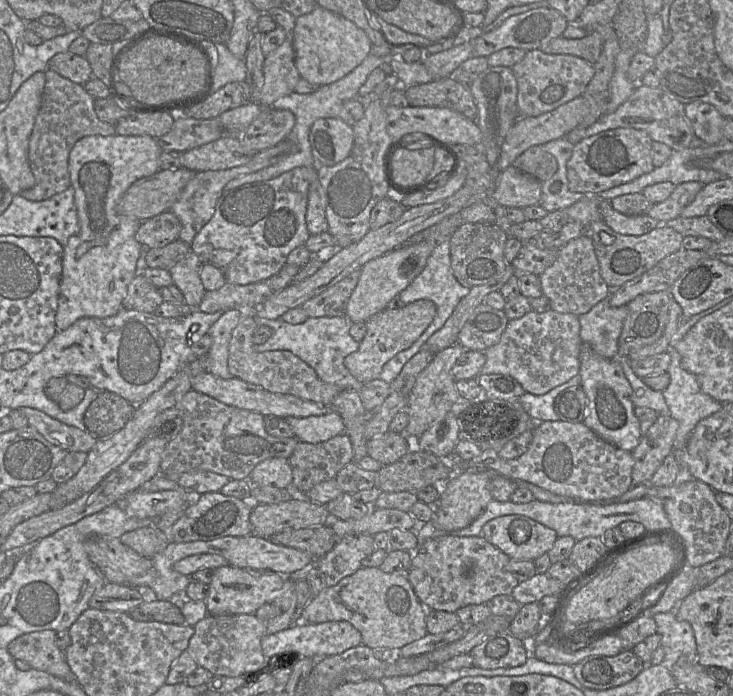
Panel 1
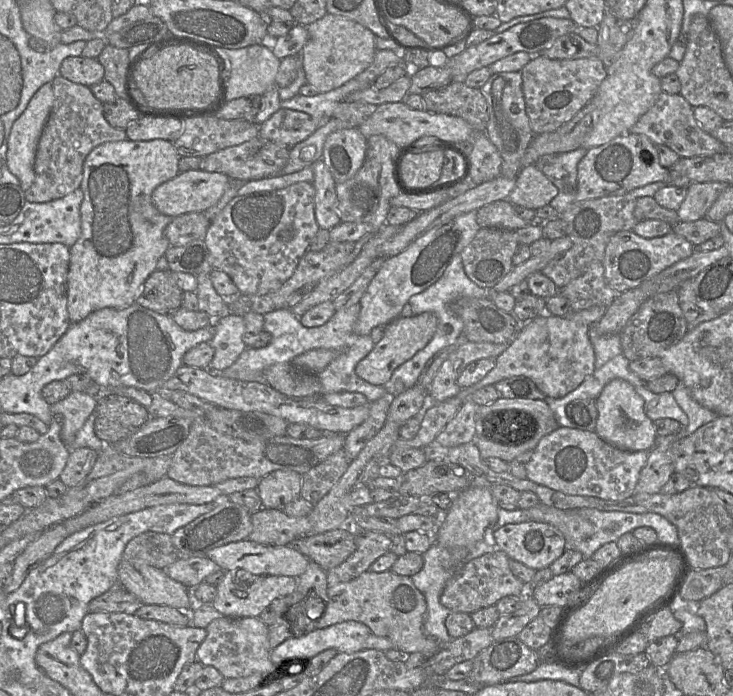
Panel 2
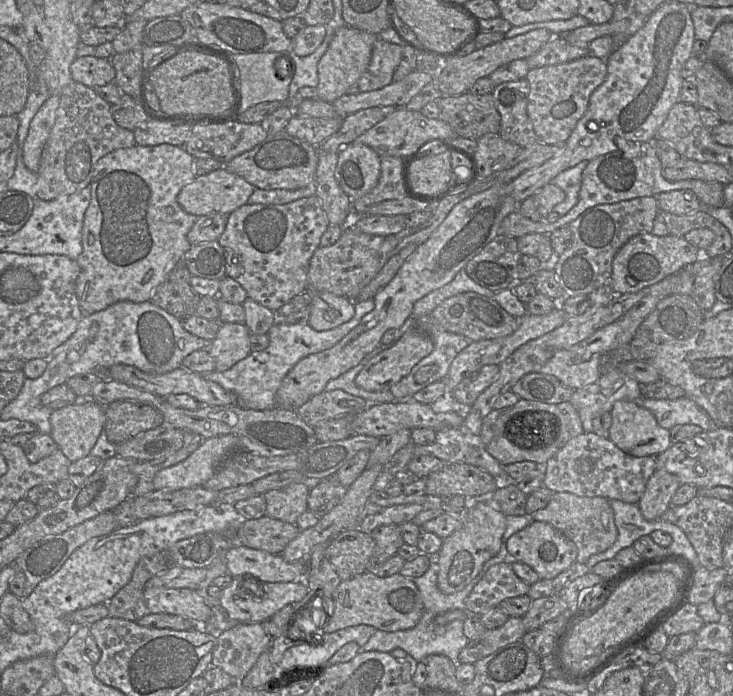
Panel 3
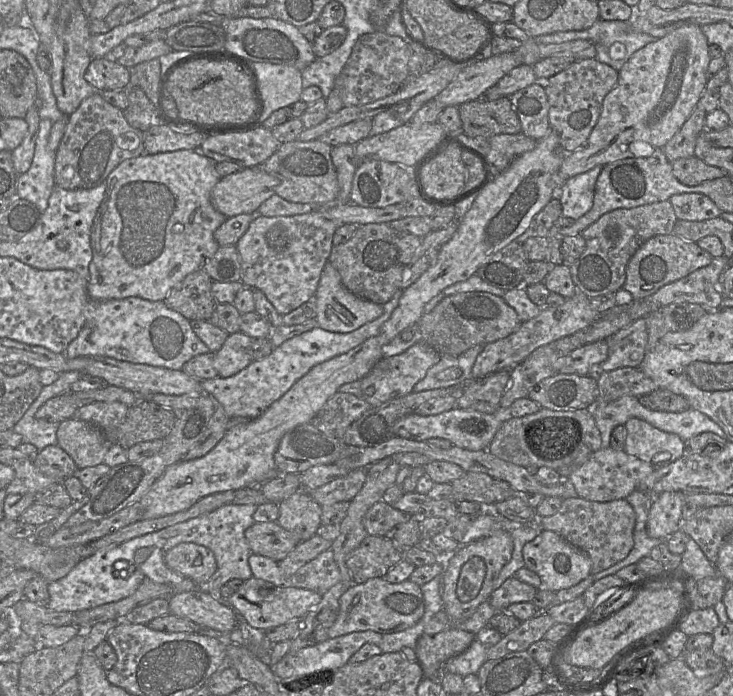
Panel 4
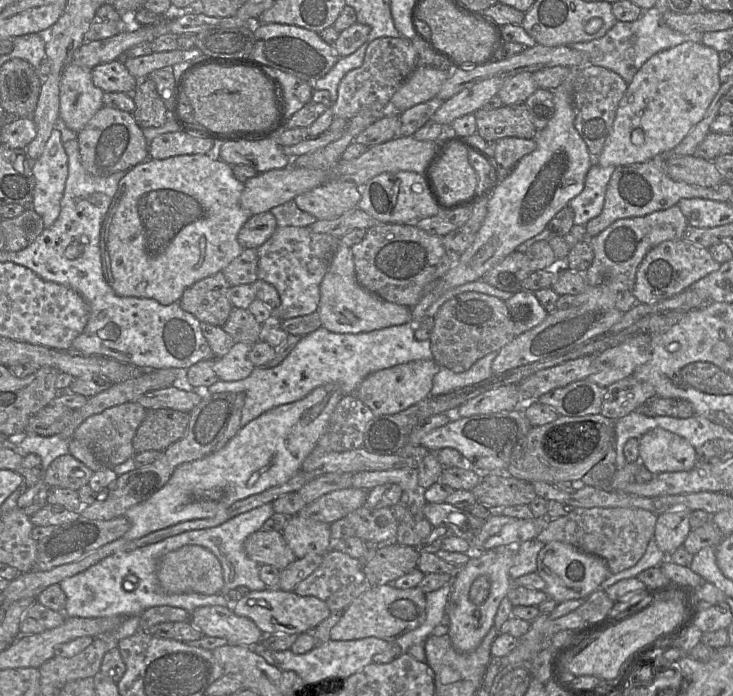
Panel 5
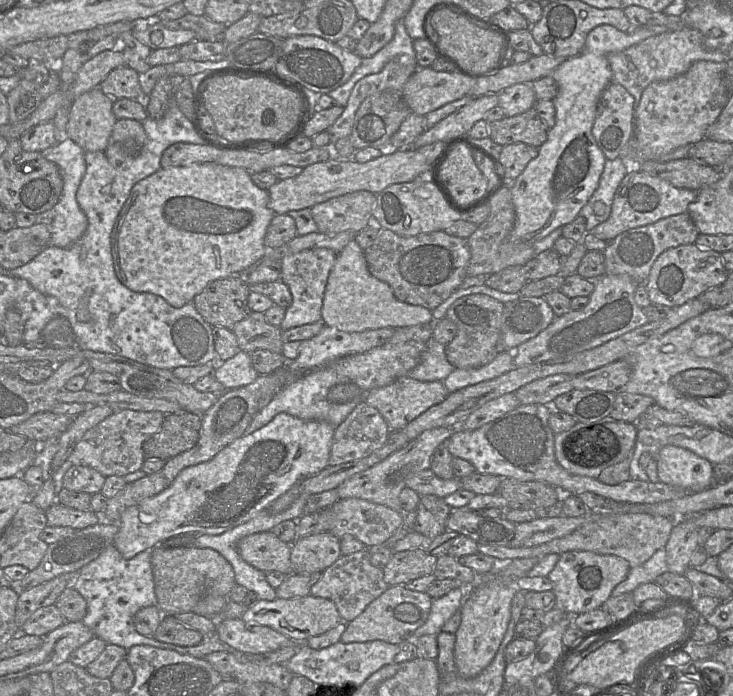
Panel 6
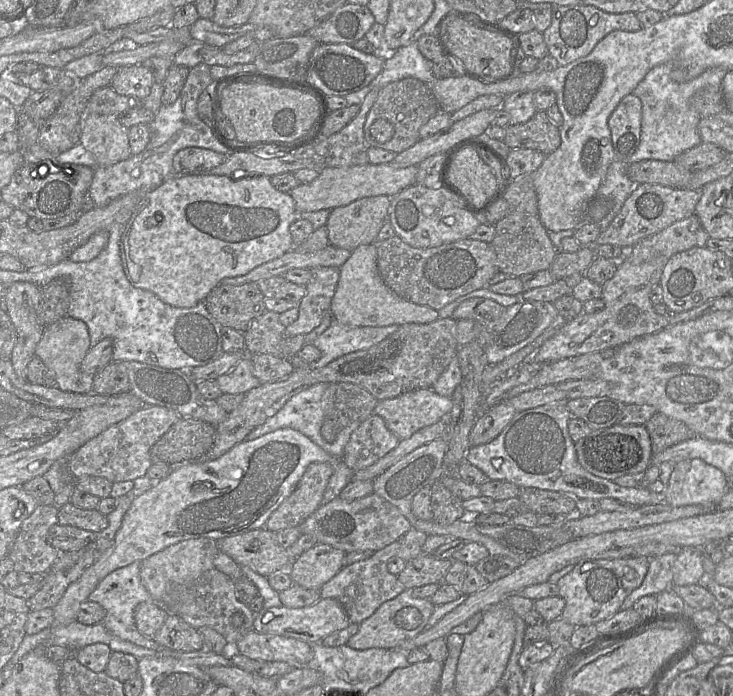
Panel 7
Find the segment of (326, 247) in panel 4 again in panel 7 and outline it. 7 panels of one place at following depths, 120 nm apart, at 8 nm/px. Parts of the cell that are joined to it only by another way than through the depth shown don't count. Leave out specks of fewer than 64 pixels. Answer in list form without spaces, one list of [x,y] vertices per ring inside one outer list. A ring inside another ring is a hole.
[[[316,267],[310,269],[311,279],[305,286],[306,293],[297,304],[298,318],[285,327],[285,336],[307,335],[321,323],[329,311],[331,300],[339,281],[339,269]]]

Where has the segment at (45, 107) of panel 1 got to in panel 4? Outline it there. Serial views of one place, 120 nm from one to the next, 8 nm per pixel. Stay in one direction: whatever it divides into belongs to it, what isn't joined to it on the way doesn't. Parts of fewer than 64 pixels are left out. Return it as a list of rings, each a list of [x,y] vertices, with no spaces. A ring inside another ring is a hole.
[[[95,92],[67,116],[64,134],[55,152],[55,185],[66,190],[90,189],[104,183],[121,162],[146,153],[144,132],[130,126],[122,110]]]

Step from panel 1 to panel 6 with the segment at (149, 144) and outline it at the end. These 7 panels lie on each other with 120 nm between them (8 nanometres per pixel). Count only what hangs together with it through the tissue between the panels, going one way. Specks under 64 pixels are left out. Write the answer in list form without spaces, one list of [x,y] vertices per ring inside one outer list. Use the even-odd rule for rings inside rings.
[[[217,162],[161,168],[134,185],[129,198],[123,205],[115,221],[111,233],[111,252],[115,274],[118,280],[128,289],[134,292],[148,292],[161,296],[171,306],[180,308],[185,304],[192,303],[194,297],[199,294],[208,283],[237,275],[260,262],[268,253],[264,239],[268,226],[275,215],[276,214],[270,208],[268,190],[256,186],[251,179],[251,173],[245,169],[221,165]]]

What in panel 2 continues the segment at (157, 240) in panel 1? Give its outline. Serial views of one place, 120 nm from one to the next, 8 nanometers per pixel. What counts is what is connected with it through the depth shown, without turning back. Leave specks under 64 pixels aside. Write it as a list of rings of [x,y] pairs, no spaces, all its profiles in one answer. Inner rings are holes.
[[[199,212],[172,217],[164,234],[171,246],[183,246],[194,240],[203,240],[211,220]]]

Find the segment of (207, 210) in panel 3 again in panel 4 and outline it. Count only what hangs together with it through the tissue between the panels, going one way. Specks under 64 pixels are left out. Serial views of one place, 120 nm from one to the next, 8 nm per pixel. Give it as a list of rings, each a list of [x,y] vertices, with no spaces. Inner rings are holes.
[[[260,167],[242,168],[240,171],[221,177],[211,192],[214,208],[227,218],[241,215],[257,215],[261,204],[275,194],[280,180]]]

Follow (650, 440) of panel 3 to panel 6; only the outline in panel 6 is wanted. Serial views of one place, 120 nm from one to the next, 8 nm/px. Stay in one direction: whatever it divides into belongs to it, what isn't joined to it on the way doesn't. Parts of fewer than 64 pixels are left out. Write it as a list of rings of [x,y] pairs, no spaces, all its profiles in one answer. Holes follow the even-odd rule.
[[[672,445],[664,446],[656,455],[661,482],[689,493],[703,491],[713,485],[712,463],[694,452]]]

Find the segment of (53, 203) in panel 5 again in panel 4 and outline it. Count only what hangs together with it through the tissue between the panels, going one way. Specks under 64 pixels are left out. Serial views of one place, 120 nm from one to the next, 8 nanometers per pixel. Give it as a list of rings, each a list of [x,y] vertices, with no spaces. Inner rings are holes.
[[[41,118],[31,166],[19,176],[17,183],[16,196],[32,202],[40,213],[47,209],[49,198],[56,186],[56,152],[48,145],[52,124],[51,120]]]

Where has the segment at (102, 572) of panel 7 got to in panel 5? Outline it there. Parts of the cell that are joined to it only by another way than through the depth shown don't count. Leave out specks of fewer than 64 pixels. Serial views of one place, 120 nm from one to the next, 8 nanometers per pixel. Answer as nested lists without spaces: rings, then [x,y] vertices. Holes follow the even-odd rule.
[[[319,386],[301,400],[275,407],[242,426],[221,449],[179,465],[161,489],[126,511],[130,528],[123,537],[135,540],[179,522],[214,517],[239,500],[284,484],[300,472],[303,461],[318,445],[341,397],[336,386]]]

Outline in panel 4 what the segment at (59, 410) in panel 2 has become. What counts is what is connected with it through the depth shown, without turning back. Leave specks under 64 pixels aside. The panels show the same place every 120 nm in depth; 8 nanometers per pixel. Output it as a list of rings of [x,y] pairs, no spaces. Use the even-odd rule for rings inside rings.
[[[70,418],[58,425],[57,445],[68,453],[77,468],[81,469],[102,464],[110,440],[94,424]]]

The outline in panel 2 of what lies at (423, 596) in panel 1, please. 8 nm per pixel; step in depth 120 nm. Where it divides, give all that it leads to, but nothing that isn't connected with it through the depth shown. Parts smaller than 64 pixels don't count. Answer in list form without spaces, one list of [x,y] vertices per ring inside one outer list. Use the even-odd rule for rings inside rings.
[[[497,549],[493,552],[470,559],[459,572],[449,579],[440,597],[440,602],[451,612],[471,614],[482,608],[496,605],[506,596],[520,596],[524,583],[510,570],[510,558]]]

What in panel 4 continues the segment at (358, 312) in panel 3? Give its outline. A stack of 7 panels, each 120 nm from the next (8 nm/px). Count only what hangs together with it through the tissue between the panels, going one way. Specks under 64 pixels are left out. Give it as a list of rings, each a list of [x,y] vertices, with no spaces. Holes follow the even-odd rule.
[[[398,292],[389,302],[382,305],[384,314],[378,319],[348,333],[333,333],[321,328],[304,332],[273,348],[269,356],[253,360],[231,377],[217,376],[201,381],[204,394],[214,397],[231,420],[251,421],[258,418],[314,366],[347,353],[368,338],[378,335],[397,306],[400,293]]]

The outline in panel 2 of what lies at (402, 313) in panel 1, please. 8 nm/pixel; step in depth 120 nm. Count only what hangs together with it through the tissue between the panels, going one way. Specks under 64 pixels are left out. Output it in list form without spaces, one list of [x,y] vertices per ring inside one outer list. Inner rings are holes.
[[[424,312],[411,317],[399,316],[385,325],[381,340],[375,344],[365,358],[358,362],[355,367],[356,375],[370,384],[383,386],[390,380],[397,367],[411,359],[430,342],[436,329],[437,317],[431,312]]]

